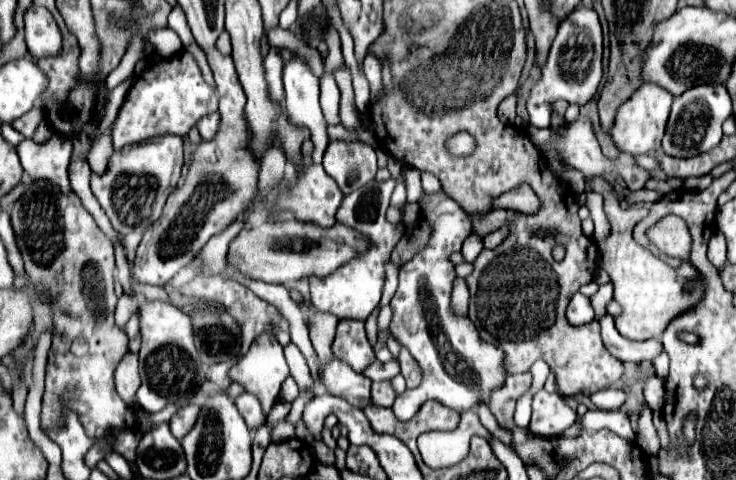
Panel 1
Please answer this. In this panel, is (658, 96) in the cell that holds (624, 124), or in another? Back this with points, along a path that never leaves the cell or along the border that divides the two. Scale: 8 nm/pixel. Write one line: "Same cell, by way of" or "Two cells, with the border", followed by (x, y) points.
Same cell, by way of (639, 103)

